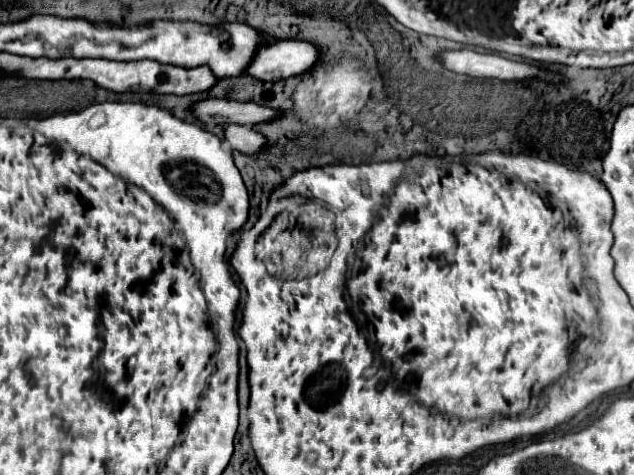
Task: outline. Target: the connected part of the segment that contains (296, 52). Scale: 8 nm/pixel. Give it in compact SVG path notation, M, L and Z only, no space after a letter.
M287 39L257 49L247 75L261 81L279 81L311 71L321 59L321 49L309 41Z

